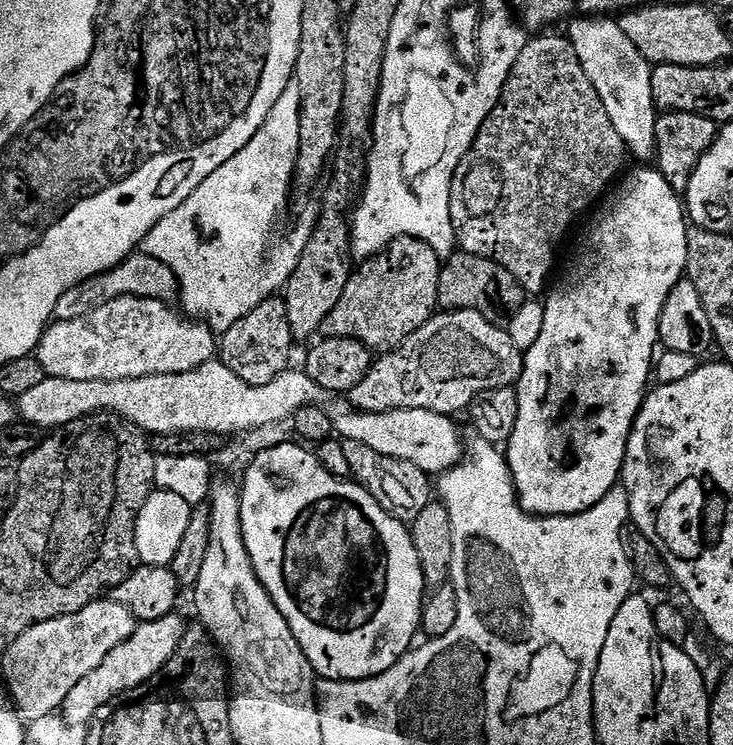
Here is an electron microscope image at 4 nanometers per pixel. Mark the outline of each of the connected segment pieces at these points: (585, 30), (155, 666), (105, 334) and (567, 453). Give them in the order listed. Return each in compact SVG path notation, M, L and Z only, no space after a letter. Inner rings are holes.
M584 14L566 29L568 40L578 54L578 62L588 69L590 86L598 90L618 138L622 138L625 149L637 156L637 161L648 162L656 154L656 118L658 109L654 102L654 90L650 86L653 65L640 53L638 46L622 34L619 19L604 14Z
M179 614L141 623L129 640L106 654L102 666L90 670L90 674L86 674L86 678L82 678L82 682L70 690L62 709L65 720L72 724L89 725L102 705L108 704L121 692L129 692L131 688L145 684L151 676L161 672L166 662L170 662L174 650L178 650L185 627L186 621Z
M119 296L114 298L114 302L106 302L106 306L98 306L98 310L90 314L76 316L72 320L56 320L49 324L34 355L40 361L45 377L53 376L78 382L178 374L209 363L218 352L217 333L203 320L193 318L180 310L175 312L172 307L171 303L154 298Z
M636 167L640 168L634 169L632 173L629 171L603 197L602 203L595 209L596 217L589 222L588 229L585 230L584 237L580 240L580 249L577 250L572 265L565 270L564 277L557 284L555 281L550 291L543 297L542 303L546 318L542 321L542 334L538 334L538 342L534 342L534 346L530 346L524 353L524 369L520 375L520 383L515 385L518 398L518 422L514 426L514 434L506 445L506 459L508 468L512 472L512 484L516 488L516 497L520 499L520 507L531 516L582 514L598 506L598 502L602 502L602 498L606 498L606 494L610 494L610 490L617 487L624 471L628 435L632 433L632 423L636 421L640 407L644 404L644 397L650 388L650 377L654 372L654 357L658 352L660 338L658 318L662 314L662 306L666 306L666 298L670 290L674 290L679 280L685 279L686 276L690 224L686 219L685 201L672 189L670 182L662 178L662 174L655 167Z

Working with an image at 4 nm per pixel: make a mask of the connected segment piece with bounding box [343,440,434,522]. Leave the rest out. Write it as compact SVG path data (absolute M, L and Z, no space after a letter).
M343 441L346 459L352 471L351 479L362 485L390 516L405 522L411 522L426 510L433 499L434 484L429 473L423 472L414 462L402 462L398 458L390 458L386 454L378 454L378 450L370 450L370 446L362 446L362 442Z

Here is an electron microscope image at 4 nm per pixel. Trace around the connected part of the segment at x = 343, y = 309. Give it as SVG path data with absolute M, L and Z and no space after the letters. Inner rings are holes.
M403 236L393 240L381 255L368 257L359 267L348 277L346 290L342 290L342 298L338 298L338 306L334 306L330 314L326 314L326 322L322 322L320 332L330 340L357 340L376 354L393 352L406 342L406 338L410 338L419 328L426 326L426 322L432 319L437 311L438 278L442 257L426 242Z

